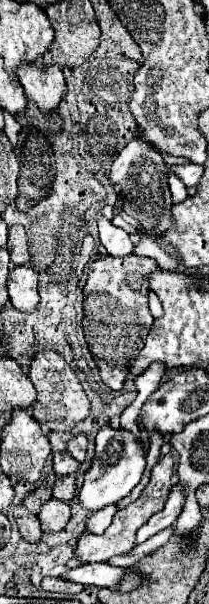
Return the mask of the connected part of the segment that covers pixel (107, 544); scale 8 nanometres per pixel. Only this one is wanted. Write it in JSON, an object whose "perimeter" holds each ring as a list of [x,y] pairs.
{"perimeter":[[[169,453],[163,455],[163,457],[157,461],[157,465],[153,467],[151,479],[149,479],[147,487],[141,491],[139,499],[133,501],[133,503],[129,503],[127,507],[119,509],[119,511],[115,513],[115,517],[113,517],[113,523],[109,525],[109,529],[107,529],[105,533],[101,533],[101,535],[83,533],[83,535],[79,537],[79,541],[77,541],[77,545],[75,545],[73,557],[77,557],[77,559],[85,565],[85,563],[93,563],[93,561],[109,561],[109,559],[115,557],[115,555],[125,555],[125,553],[129,553],[129,549],[133,547],[133,539],[135,539],[137,529],[139,529],[143,523],[147,523],[155,513],[159,513],[159,511],[163,509],[163,505],[165,505],[165,501],[167,501],[167,495],[169,495],[169,491],[171,491],[171,485],[173,485],[173,481],[175,481],[175,469],[173,469],[173,465],[175,465],[173,457],[171,457]]]}

